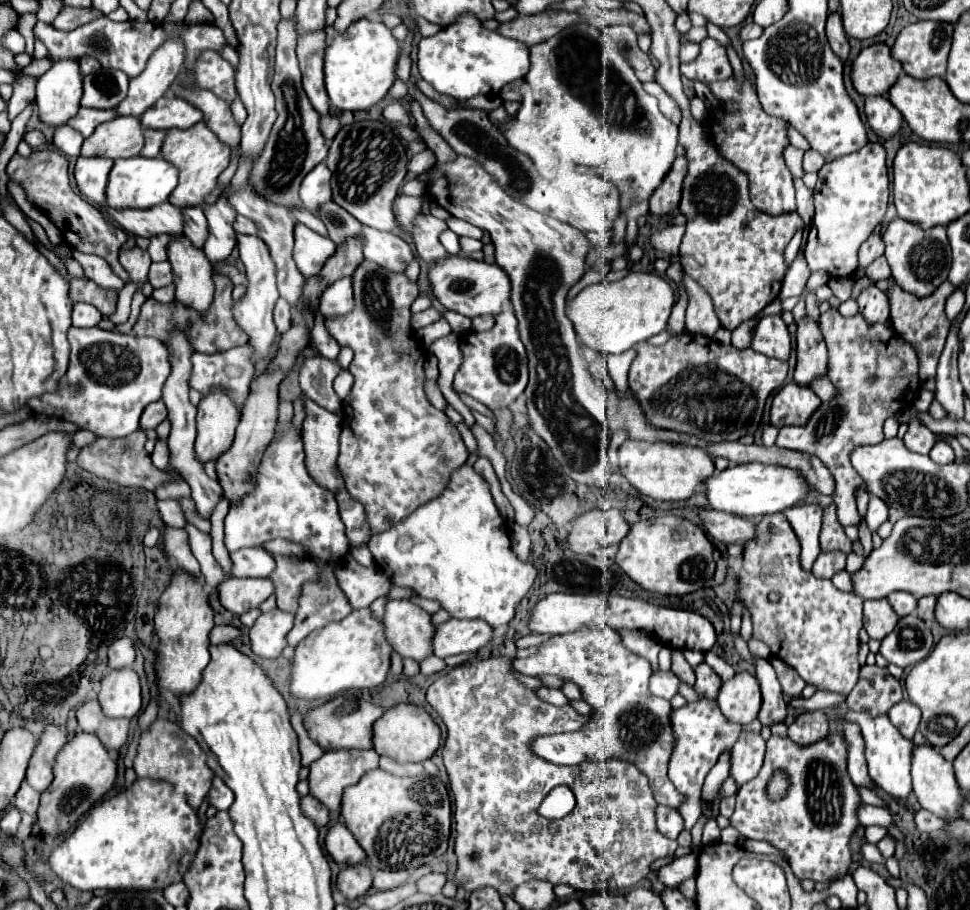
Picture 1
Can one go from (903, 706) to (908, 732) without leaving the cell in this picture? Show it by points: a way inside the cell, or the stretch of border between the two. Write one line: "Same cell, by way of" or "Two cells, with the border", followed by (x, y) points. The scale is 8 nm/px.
Same cell, by way of (908, 711)

